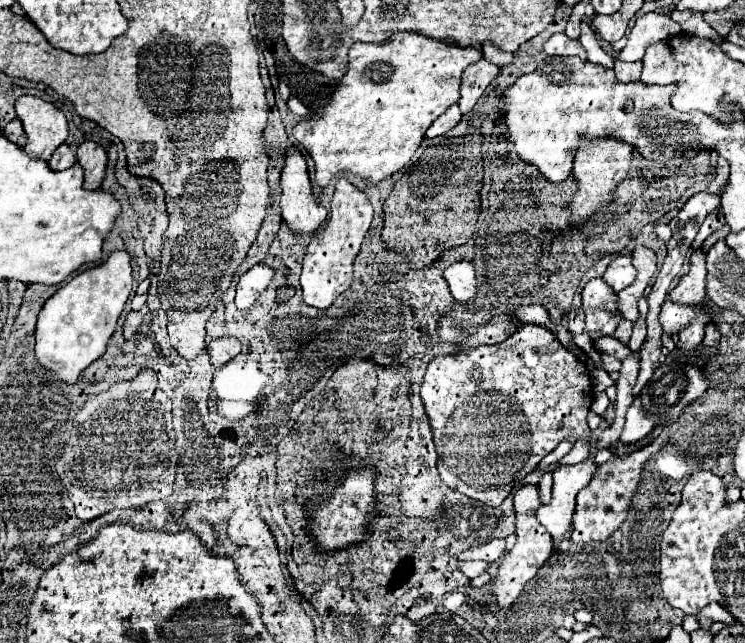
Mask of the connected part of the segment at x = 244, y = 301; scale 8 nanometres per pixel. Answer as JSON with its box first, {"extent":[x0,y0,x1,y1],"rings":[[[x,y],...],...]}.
{"extent":[234,264,274,310],"rings":[[[256,264],[248,272],[244,272],[236,284],[236,298],[234,298],[236,308],[238,310],[250,308],[256,302],[256,298],[266,290],[272,276],[274,270],[264,264]]]}

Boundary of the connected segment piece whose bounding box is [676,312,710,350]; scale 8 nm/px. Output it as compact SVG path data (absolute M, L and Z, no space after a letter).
M698 314L696 316L696 320L694 320L694 324L690 324L688 328L684 328L682 332L678 332L678 348L680 350L692 350L692 348L696 348L700 342L702 342L702 338L704 338L704 326L710 322L710 316L708 314Z

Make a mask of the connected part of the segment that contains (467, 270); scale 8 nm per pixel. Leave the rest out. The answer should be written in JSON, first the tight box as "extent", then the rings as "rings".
{"extent":[444,262,478,302],"rings":[[[456,262],[444,270],[444,278],[450,284],[450,292],[454,300],[468,302],[478,296],[478,278],[472,262]]]}

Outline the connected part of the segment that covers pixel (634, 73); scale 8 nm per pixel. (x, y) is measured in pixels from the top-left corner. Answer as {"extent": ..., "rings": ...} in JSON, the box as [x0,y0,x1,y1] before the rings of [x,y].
{"extent":[614,60,642,82],"rings":[[[618,60],[616,66],[614,66],[614,72],[616,72],[616,78],[620,82],[636,82],[638,80],[638,72],[642,70],[642,64],[640,62],[622,62]]]}

